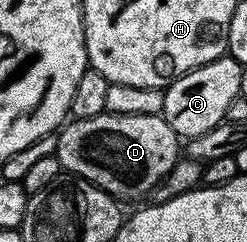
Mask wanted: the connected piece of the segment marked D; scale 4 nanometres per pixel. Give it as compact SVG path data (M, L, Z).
M106 112L90 118L73 118L68 124L62 125L57 134L55 157L61 161L62 171L79 178L86 178L88 182L112 194L118 200L144 199L177 163L179 157L177 142L179 143L179 135L169 127L167 120L161 114L123 116Z

